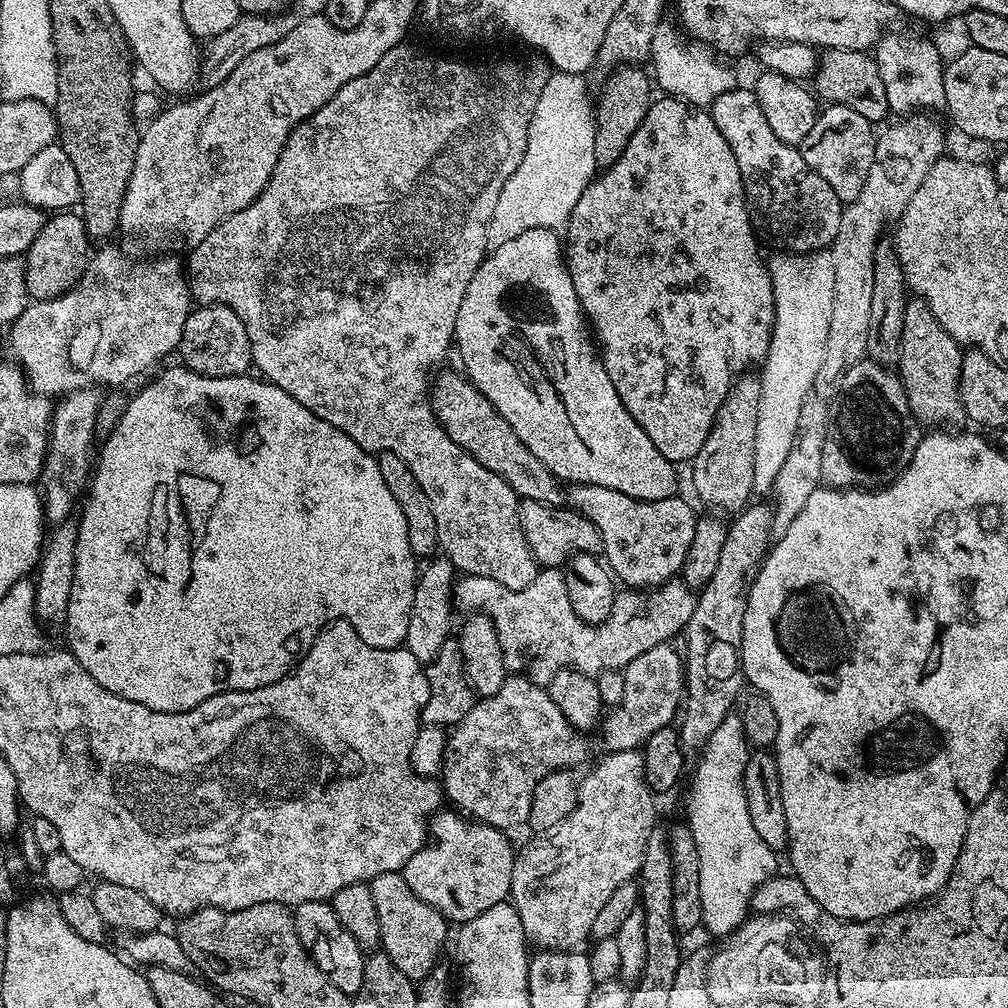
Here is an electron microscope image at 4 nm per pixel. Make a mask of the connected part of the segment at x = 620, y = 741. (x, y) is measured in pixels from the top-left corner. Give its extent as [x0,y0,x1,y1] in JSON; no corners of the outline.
[604,643,684,753]

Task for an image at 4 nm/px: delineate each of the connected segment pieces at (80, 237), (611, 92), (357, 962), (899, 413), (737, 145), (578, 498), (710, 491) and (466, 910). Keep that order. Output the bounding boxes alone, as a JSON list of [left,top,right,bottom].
[[24,210,90,301],[594,66,654,169],[292,900,366,998],[821,358,918,490],[710,86,844,250],[567,484,698,590],[690,379,760,514],[402,822,514,922]]

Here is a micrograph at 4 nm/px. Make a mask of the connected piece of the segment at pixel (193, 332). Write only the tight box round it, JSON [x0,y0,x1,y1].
[178,304,253,376]

